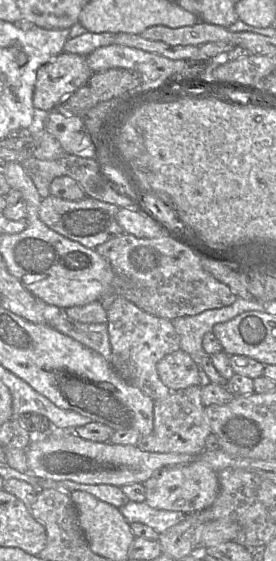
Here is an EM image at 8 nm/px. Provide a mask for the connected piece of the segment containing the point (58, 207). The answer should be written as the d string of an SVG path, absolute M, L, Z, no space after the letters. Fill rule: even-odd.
M49 195L43 198L39 207L39 218L50 229L58 234L76 241L83 246L95 249L109 239L125 233L117 222L120 207L85 197L79 201L69 201Z

